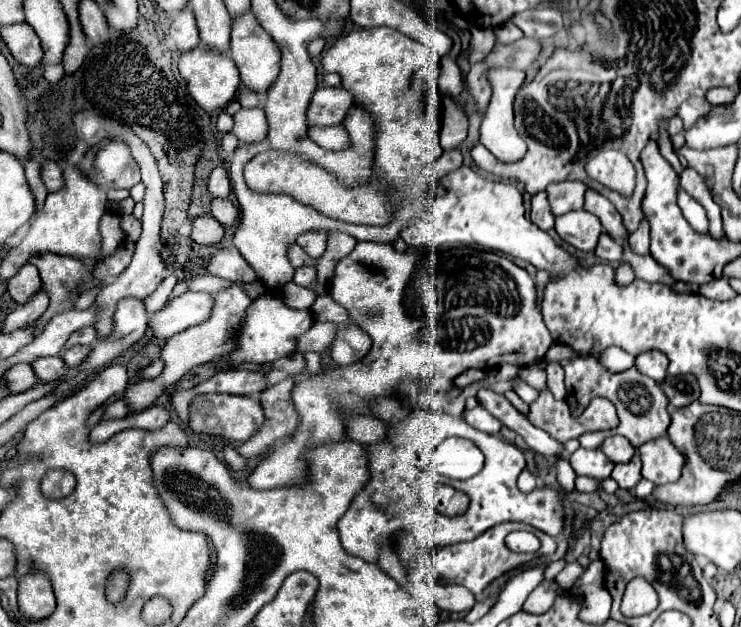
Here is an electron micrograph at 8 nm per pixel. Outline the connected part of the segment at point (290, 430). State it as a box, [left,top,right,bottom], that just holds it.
[237,378,299,458]

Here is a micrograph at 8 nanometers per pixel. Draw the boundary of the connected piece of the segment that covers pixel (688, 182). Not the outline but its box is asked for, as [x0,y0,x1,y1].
[681,167,725,238]

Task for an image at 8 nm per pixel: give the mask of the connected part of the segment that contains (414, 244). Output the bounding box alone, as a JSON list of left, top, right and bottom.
[401,166,577,276]

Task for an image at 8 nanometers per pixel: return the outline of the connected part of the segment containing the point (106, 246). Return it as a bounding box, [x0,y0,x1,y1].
[101,212,125,258]

